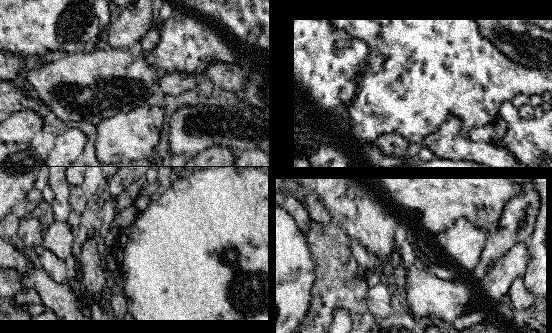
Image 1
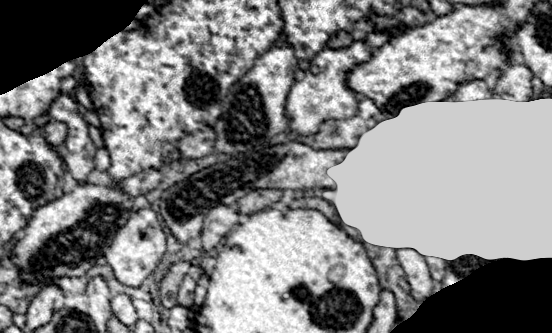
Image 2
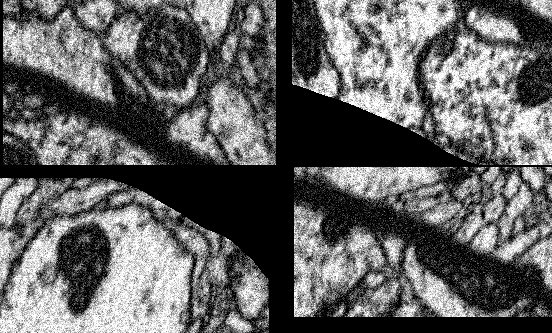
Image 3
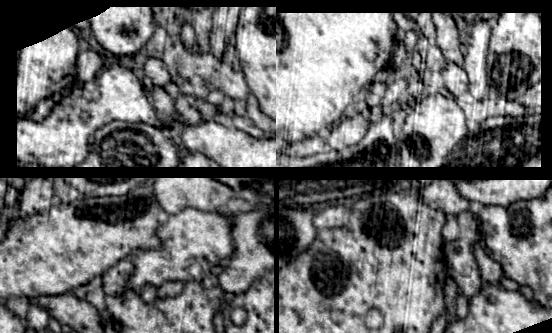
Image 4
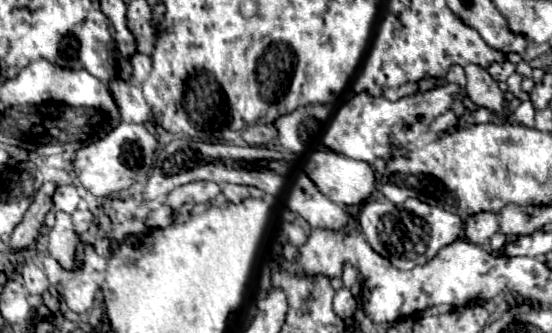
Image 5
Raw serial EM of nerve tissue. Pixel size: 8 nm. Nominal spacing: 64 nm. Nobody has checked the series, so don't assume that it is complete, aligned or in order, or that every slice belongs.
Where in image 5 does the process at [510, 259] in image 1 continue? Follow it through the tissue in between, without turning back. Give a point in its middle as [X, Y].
[481, 228]

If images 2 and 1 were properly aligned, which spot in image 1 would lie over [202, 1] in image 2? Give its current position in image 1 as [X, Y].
[312, 29]

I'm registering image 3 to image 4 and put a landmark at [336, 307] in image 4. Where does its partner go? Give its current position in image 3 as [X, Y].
[512, 111]

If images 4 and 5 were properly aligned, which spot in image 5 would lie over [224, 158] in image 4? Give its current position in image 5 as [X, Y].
[316, 189]

